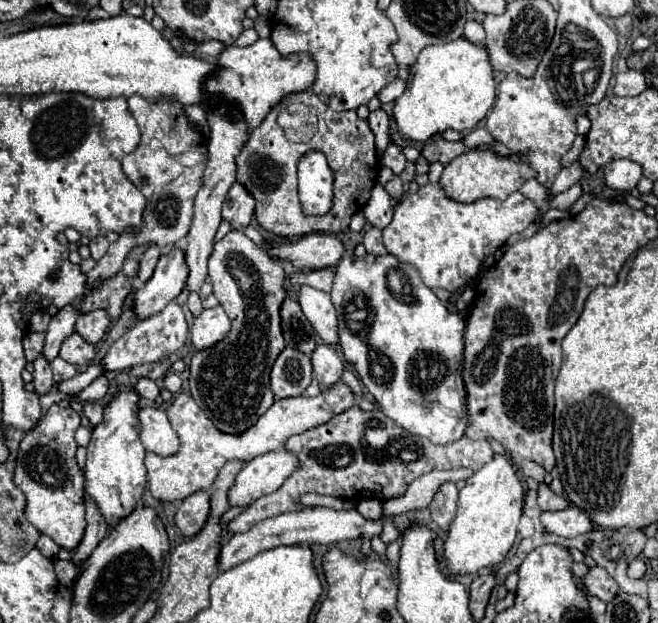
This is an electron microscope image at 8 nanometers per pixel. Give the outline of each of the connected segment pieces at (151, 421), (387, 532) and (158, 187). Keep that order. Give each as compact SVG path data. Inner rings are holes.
M146 407L140 409L138 413L140 419L140 439L142 445L146 447L146 451L152 451L160 457L168 457L168 455L176 455L180 441L176 431L172 429L166 413L158 407Z
M382 517L382 527L384 527L384 531L382 531L382 541L388 545L388 543L392 543L392 541L396 541L398 537L400 537L400 533L398 533L398 529L396 529L396 525L394 525L394 521L392 521L392 517Z
M132 95L128 99L128 109L142 131L142 141L138 143L136 151L122 159L122 169L146 197L144 221L138 231L128 229L120 233L118 241L110 243L108 253L88 273L90 285L96 285L98 279L114 277L122 269L126 255L138 245L154 243L158 247L166 247L174 245L178 239L184 239L192 223L194 197L204 177L202 173L206 167L206 137L190 127L188 117L184 115L184 105L166 97L156 103L150 103L140 95Z

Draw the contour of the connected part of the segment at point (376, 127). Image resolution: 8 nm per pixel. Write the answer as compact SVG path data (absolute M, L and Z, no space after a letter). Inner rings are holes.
M376 109L368 117L368 125L374 131L376 137L376 149L378 153L384 153L384 149L390 143L390 117L386 115L384 109Z

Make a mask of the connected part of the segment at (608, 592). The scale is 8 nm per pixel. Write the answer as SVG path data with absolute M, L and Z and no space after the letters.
M590 567L584 577L584 587L590 595L596 595L604 603L610 603L618 591L618 583L602 569L602 567Z

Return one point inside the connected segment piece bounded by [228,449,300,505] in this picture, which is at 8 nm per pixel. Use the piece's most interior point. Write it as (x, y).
(263, 475)

